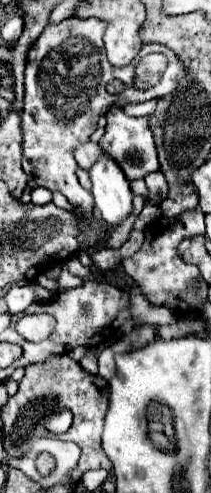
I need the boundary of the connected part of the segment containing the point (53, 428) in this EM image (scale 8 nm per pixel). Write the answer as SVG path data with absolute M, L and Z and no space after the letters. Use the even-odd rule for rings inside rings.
M63 409L57 415L49 415L49 419L45 419L45 425L47 425L49 433L53 433L53 435L65 433L71 427L71 411Z

